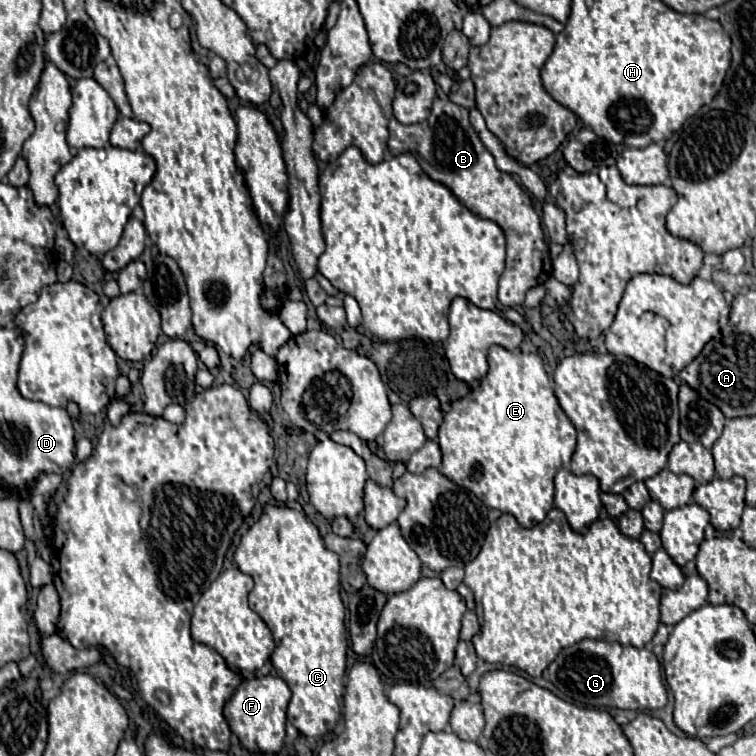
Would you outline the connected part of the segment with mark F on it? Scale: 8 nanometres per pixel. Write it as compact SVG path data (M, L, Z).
M278 676L244 678L224 706L224 718L230 730L250 752L278 752L282 748L286 730L286 706L290 700L288 684Z

